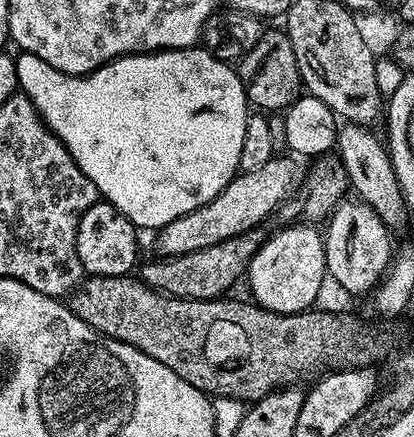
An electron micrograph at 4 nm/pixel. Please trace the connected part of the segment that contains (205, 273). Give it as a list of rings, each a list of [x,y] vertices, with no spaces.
[[[248,230],[244,234],[234,236],[225,242],[208,246],[194,252],[184,255],[174,255],[155,258],[146,263],[144,261],[139,265],[138,276],[142,282],[153,290],[158,290],[160,293],[168,294],[172,298],[182,299],[214,299],[223,297],[235,284],[236,280],[245,275],[250,260],[256,255],[256,249],[259,248],[262,241],[261,235],[256,230]]]

